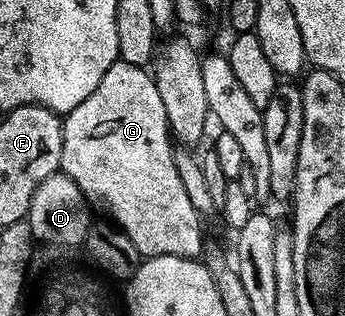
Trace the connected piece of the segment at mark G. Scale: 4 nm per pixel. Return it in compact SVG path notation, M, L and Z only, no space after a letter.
M121 60L114 62L112 68L104 72L104 80L96 84L96 92L92 92L88 100L76 104L76 108L72 108L62 118L61 173L76 180L87 203L95 211L103 210L110 217L107 219L123 230L132 244L136 244L143 259L180 256L198 260L204 254L204 222L188 200L184 183L173 162L174 151L170 125L166 122L164 112L164 100L160 100L160 92L151 71Z

